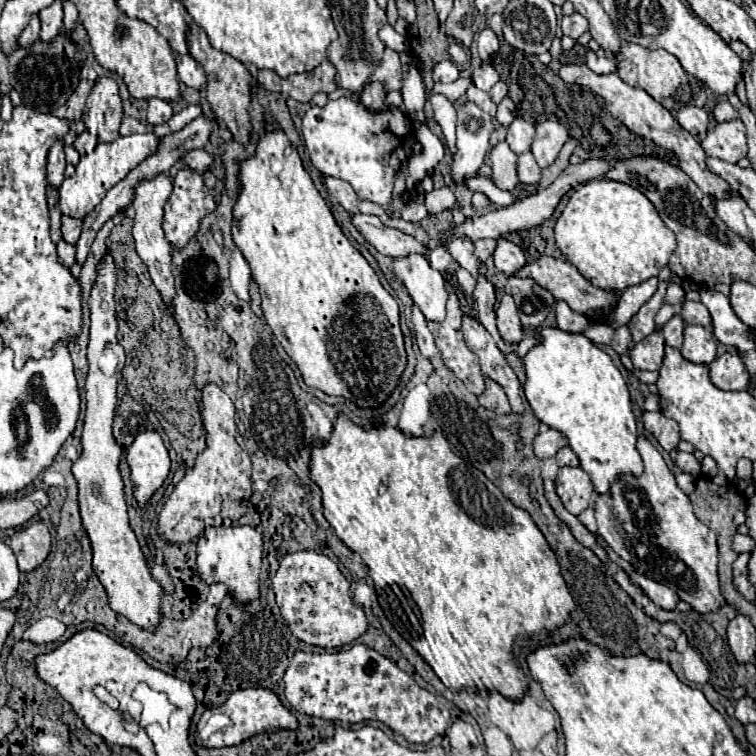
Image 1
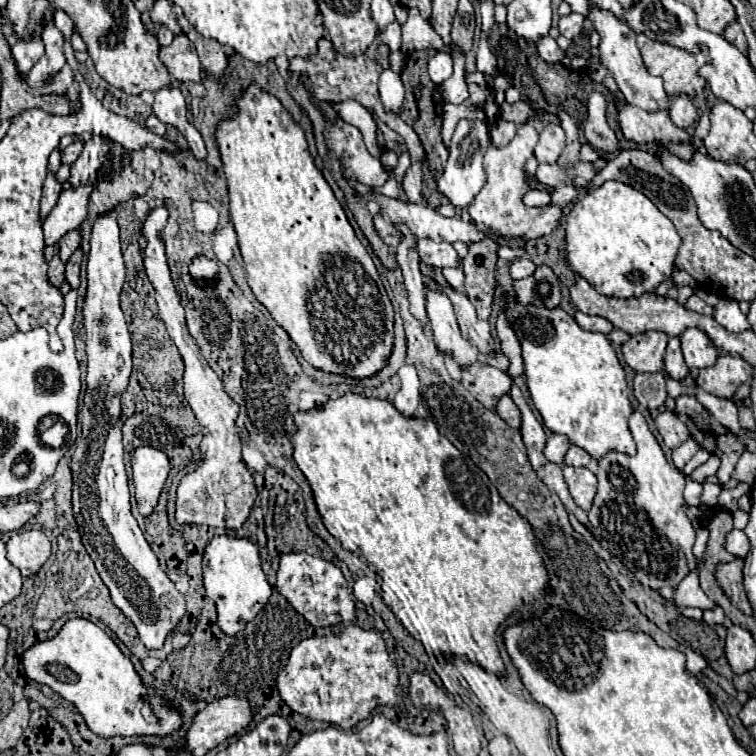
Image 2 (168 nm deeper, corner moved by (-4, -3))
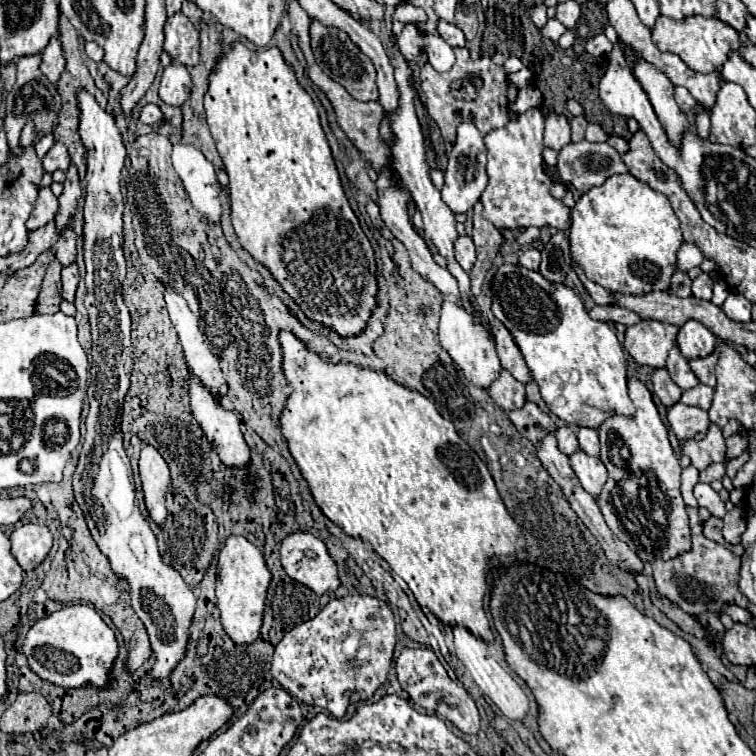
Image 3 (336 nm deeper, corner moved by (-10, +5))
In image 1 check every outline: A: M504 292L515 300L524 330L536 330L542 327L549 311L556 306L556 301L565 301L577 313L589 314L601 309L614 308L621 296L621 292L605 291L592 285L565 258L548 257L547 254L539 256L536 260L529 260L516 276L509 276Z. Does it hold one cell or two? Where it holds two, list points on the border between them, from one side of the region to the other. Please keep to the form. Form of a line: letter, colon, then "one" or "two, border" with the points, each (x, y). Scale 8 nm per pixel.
A: two, border (516, 276), (532, 278), (542, 287), (546, 288), (556, 300)

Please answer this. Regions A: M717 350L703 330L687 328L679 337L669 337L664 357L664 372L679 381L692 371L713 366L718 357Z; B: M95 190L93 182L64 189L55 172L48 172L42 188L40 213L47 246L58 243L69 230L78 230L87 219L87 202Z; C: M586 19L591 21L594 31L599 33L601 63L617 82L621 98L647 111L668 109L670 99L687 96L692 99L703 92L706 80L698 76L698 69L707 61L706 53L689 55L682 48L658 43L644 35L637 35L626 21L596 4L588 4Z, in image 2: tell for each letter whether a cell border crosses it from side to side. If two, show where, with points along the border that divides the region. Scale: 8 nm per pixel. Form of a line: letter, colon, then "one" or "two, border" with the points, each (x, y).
A: two, border (679, 337), (680, 350), (684, 362), (691, 371)
B: two, border (63, 188), (60, 191), (56, 204), (44, 219)
C: two, border (637, 35), (635, 43), (644, 67), (662, 80), (664, 91), (670, 98)

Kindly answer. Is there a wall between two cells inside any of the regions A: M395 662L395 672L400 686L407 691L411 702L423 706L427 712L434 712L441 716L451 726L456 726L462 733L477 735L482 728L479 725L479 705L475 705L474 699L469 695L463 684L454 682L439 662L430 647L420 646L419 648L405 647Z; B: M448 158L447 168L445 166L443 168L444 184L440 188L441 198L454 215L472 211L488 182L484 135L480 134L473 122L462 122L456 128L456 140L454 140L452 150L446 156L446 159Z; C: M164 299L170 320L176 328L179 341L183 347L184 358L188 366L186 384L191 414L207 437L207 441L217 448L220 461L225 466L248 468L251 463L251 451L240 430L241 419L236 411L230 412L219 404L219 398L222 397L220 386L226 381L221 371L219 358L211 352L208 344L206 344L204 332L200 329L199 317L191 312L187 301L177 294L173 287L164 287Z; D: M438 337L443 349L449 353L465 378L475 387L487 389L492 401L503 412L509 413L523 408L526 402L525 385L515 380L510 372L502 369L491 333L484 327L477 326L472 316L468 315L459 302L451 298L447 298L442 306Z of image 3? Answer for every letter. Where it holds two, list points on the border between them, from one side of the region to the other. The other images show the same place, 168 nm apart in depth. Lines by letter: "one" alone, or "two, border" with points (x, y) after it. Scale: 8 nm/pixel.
A: one
B: one
C: two, border (188, 371), (192, 372), (218, 398)
D: two, border (502, 369), (495, 379), (488, 389)

